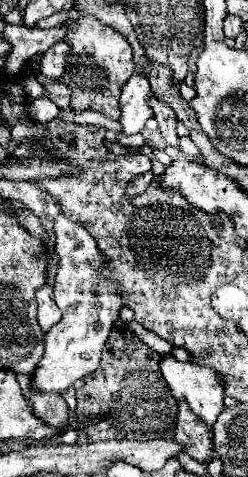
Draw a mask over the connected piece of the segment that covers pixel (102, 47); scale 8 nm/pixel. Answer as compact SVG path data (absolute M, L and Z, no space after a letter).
M80 16L74 18L74 22L72 34L68 34L72 54L68 56L68 70L62 78L62 82L72 88L72 106L76 110L98 110L106 118L120 120L120 90L134 74L132 48L122 34L92 16Z

